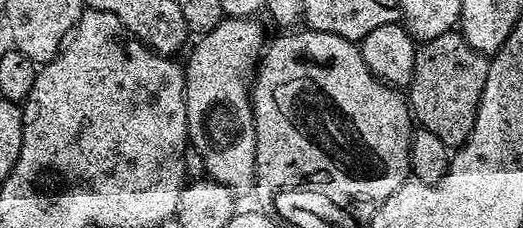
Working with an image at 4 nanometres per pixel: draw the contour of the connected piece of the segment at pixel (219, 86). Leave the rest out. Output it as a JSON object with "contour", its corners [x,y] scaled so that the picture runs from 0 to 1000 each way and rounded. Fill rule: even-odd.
{"contour":[[[428,70],[426,96],[407,136],[386,149],[373,197],[373,219],[365,232],[365,254],[354,268],[354,522],[358,526],[358,610],[359,623],[380,667],[380,689],[388,702],[388,724],[396,737],[394,772],[405,794],[434,811],[444,838],[457,829],[480,829],[488,803],[488,526],[484,522],[484,469],[480,465],[480,377],[484,342],[491,316],[497,246],[507,211],[503,180],[503,127],[493,110],[493,88],[478,75],[436,75]]]}

